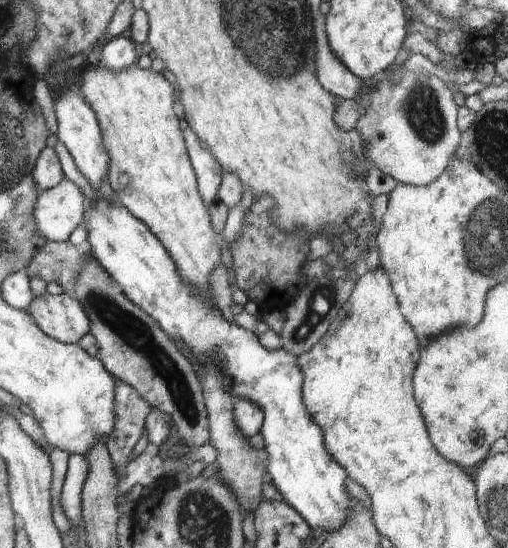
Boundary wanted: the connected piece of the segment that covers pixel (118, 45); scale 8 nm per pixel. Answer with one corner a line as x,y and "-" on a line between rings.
128,36
110,38
102,47
91,50
88,62
119,71
136,65
136,46

